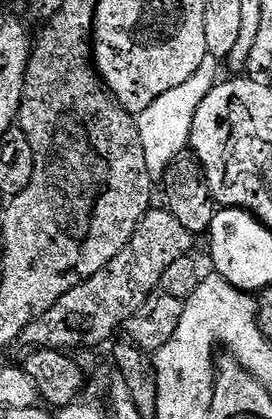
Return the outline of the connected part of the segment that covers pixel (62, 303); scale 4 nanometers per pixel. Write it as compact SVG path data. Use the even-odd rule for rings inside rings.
M167 208L149 209L147 215L141 219L140 226L134 231L132 241L118 256L106 268L98 271L98 275L66 291L66 295L62 295L62 299L58 299L58 303L54 303L54 307L46 311L46 315L34 319L34 323L27 325L22 334L22 341L25 341L32 349L59 349L61 351L76 351L72 349L80 349L83 345L92 349L95 345L102 344L103 341L111 342L112 332L119 325L121 328L134 314L139 313L148 296L160 289L160 280L166 267L170 267L174 259L182 259L193 252L191 250L192 241L194 241L194 234L186 231L186 227L182 227L182 223L178 223L178 219L174 219L174 215L168 212Z

